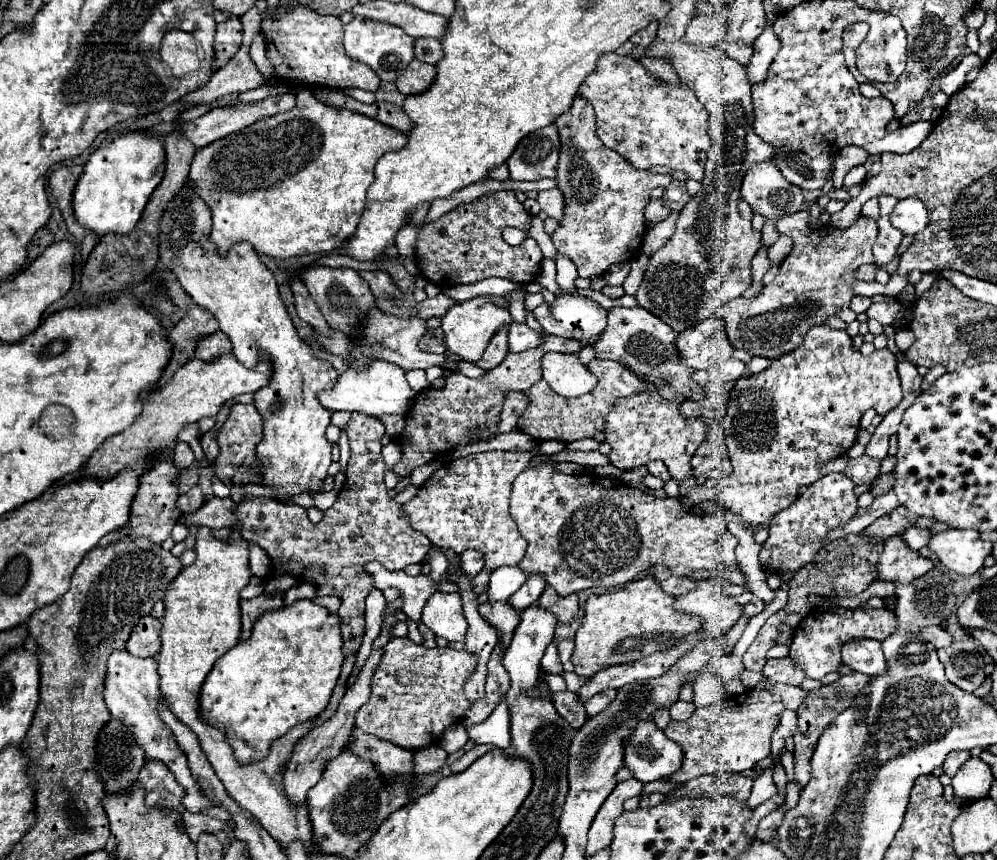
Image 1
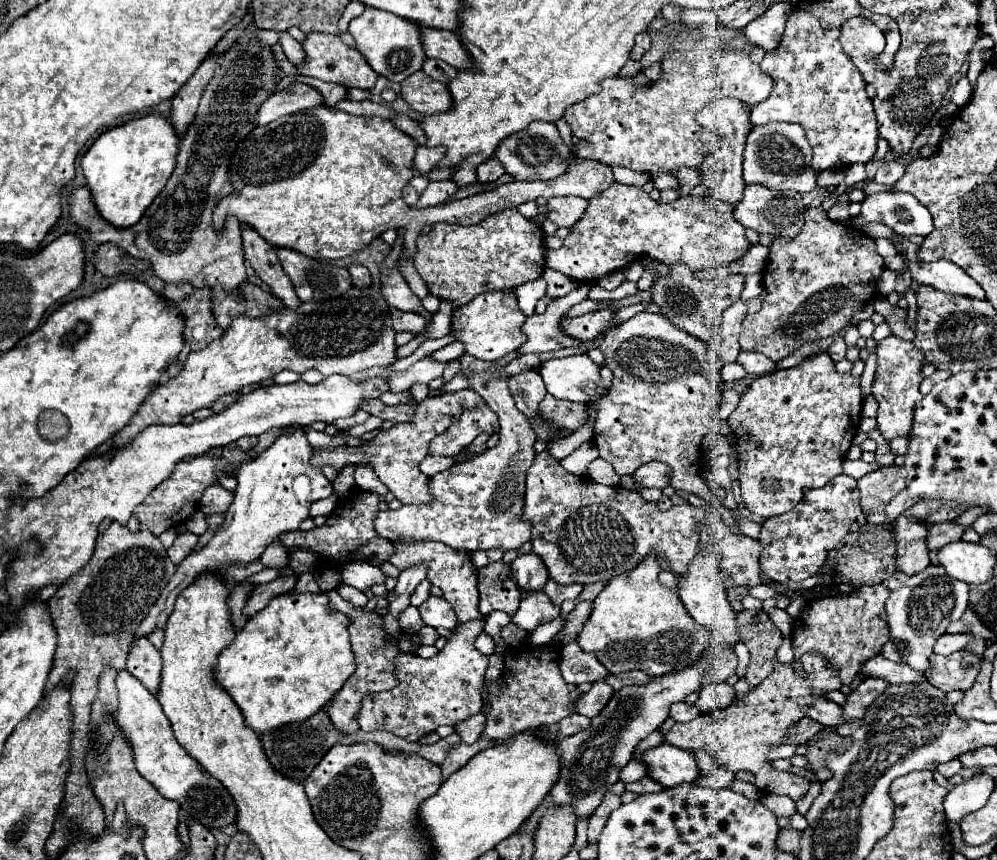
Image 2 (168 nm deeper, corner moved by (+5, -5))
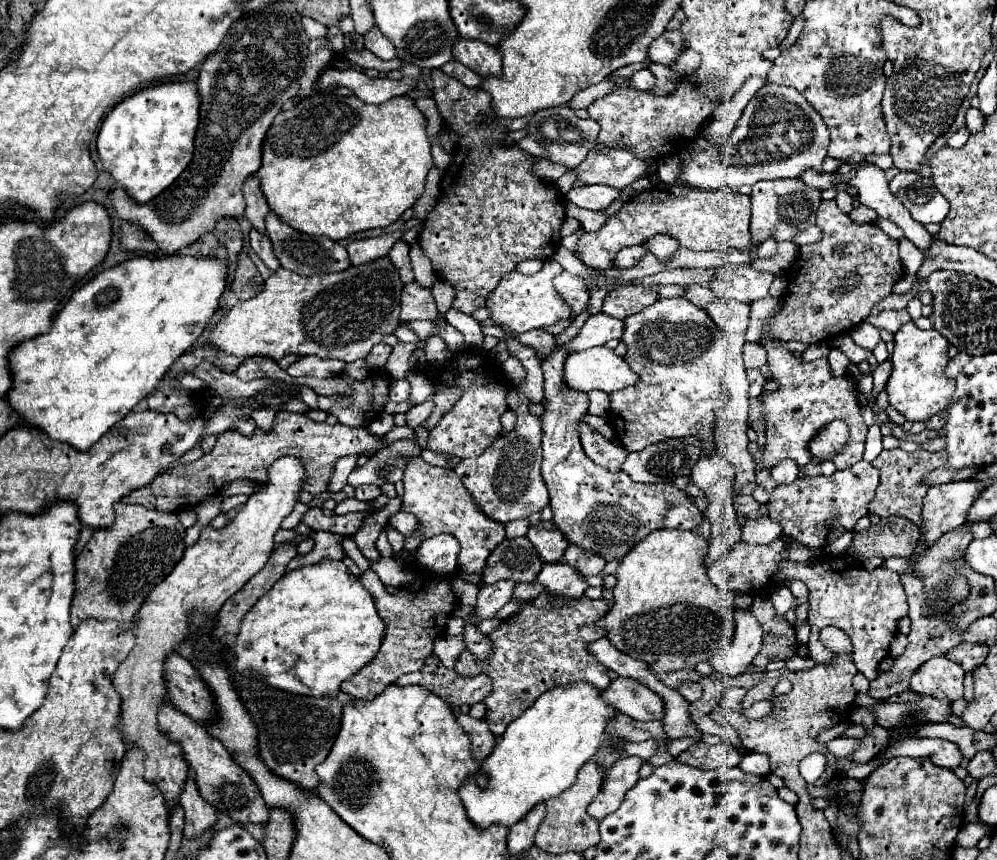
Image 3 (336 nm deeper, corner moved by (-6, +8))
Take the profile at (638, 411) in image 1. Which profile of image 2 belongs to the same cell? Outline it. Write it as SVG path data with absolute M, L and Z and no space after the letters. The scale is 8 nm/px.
M638 313L636 317L628 319L626 323L610 329L602 339L600 347L604 353L604 365L612 369L614 381L610 391L596 401L598 405L598 419L594 423L594 437L592 443L596 445L600 457L608 461L618 475L634 473L642 463L648 461L662 461L672 467L672 483L674 489L684 489L708 505L716 507L718 501L724 501L718 489L710 489L700 479L700 443L704 435L710 433L714 423L714 413L720 403L720 391L706 379L706 347L700 339L686 335L684 331L670 325L668 319L656 313Z

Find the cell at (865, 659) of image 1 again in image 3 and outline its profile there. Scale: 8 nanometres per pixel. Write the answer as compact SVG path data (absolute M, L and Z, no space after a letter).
M933 658L923 664L911 678L911 690L939 700L955 702L963 698L963 668L947 658Z

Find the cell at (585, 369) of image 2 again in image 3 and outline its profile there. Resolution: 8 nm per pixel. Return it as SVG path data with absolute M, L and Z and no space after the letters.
M607 346L571 352L565 358L565 382L583 392L601 390L611 394L633 386L637 380L639 376L629 368L625 358Z

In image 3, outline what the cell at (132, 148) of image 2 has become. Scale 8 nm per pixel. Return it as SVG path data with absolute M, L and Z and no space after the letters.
M165 82L143 88L133 96L121 100L117 108L113 108L101 124L97 136L97 152L105 166L105 170L115 178L115 182L127 190L127 194L135 202L149 202L159 196L165 188L169 188L177 176L189 166L193 158L193 142L199 124L199 90L195 82Z

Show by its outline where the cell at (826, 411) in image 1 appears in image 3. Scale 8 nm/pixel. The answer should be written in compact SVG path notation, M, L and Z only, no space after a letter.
M761 336L759 340L767 348L767 362L773 372L773 380L781 384L781 388L773 394L763 392L763 416L767 420L767 444L763 452L763 464L775 466L781 460L793 460L801 466L811 462L811 454L807 450L811 438L817 434L819 428L825 424L841 418L851 428L851 442L841 448L841 452L833 458L839 470L851 468L863 458L865 448L865 436L867 436L867 424L861 416L861 406L855 396L857 382L849 376L833 378L827 358L815 360L815 362L803 362L797 360L787 348L781 346L781 340L773 336Z

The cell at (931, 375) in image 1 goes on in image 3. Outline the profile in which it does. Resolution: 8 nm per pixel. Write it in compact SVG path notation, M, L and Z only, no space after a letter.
M959 352L955 358L951 358L951 360L949 360L949 366L947 366L945 374L947 374L949 378L955 378L955 376L961 372L961 368L963 368L963 366L965 366L969 360L971 360L971 356L969 356L969 354Z

